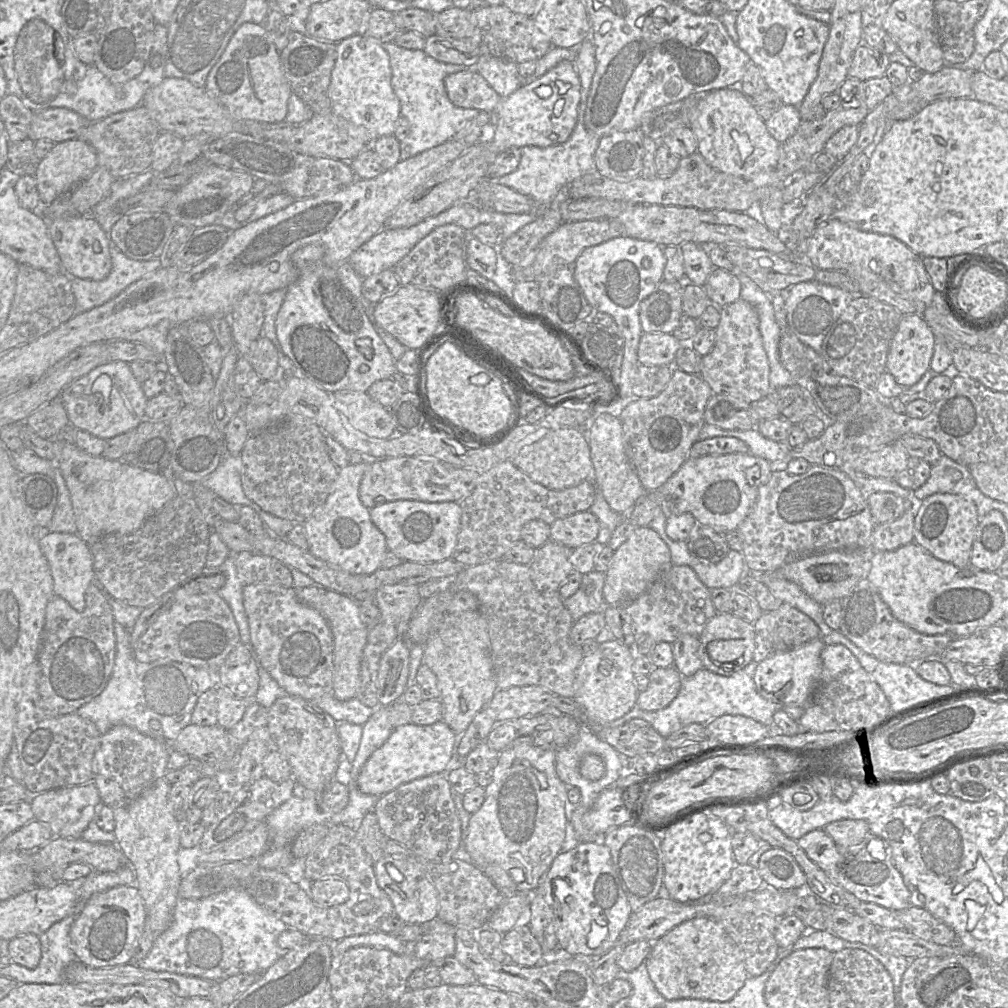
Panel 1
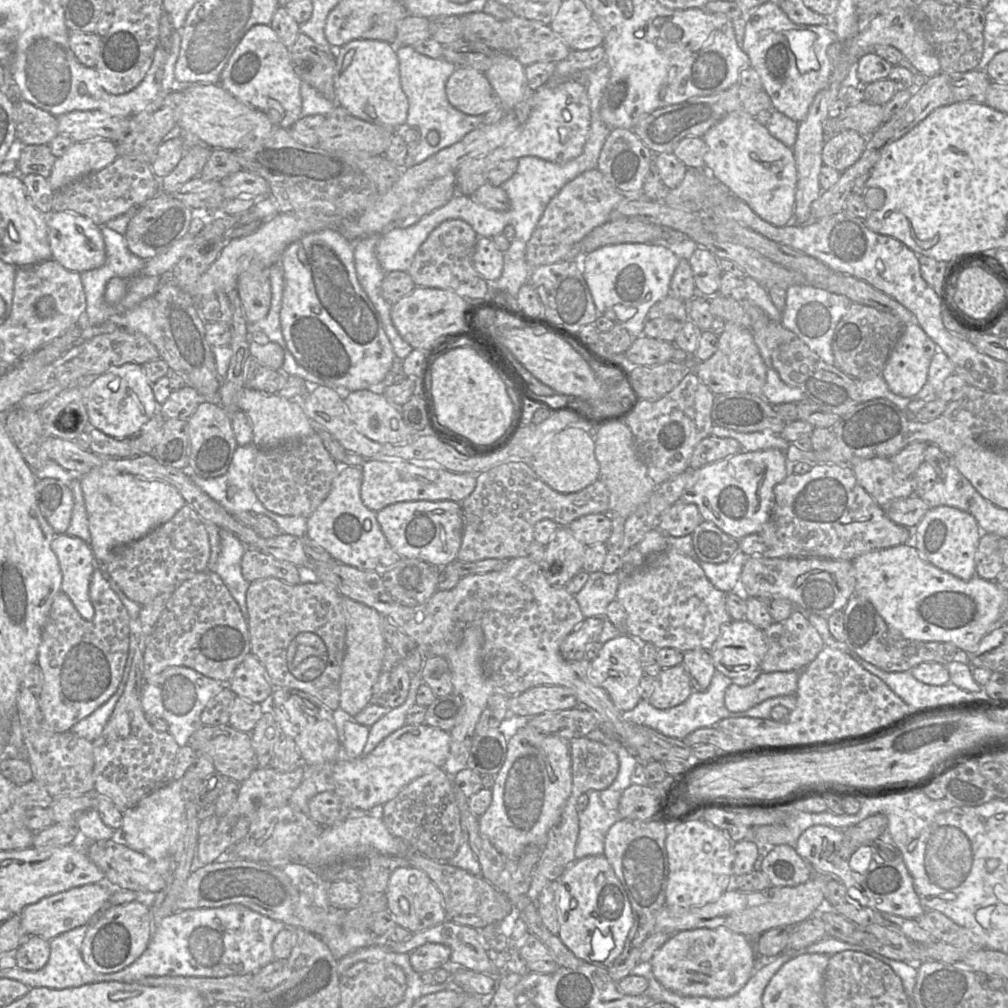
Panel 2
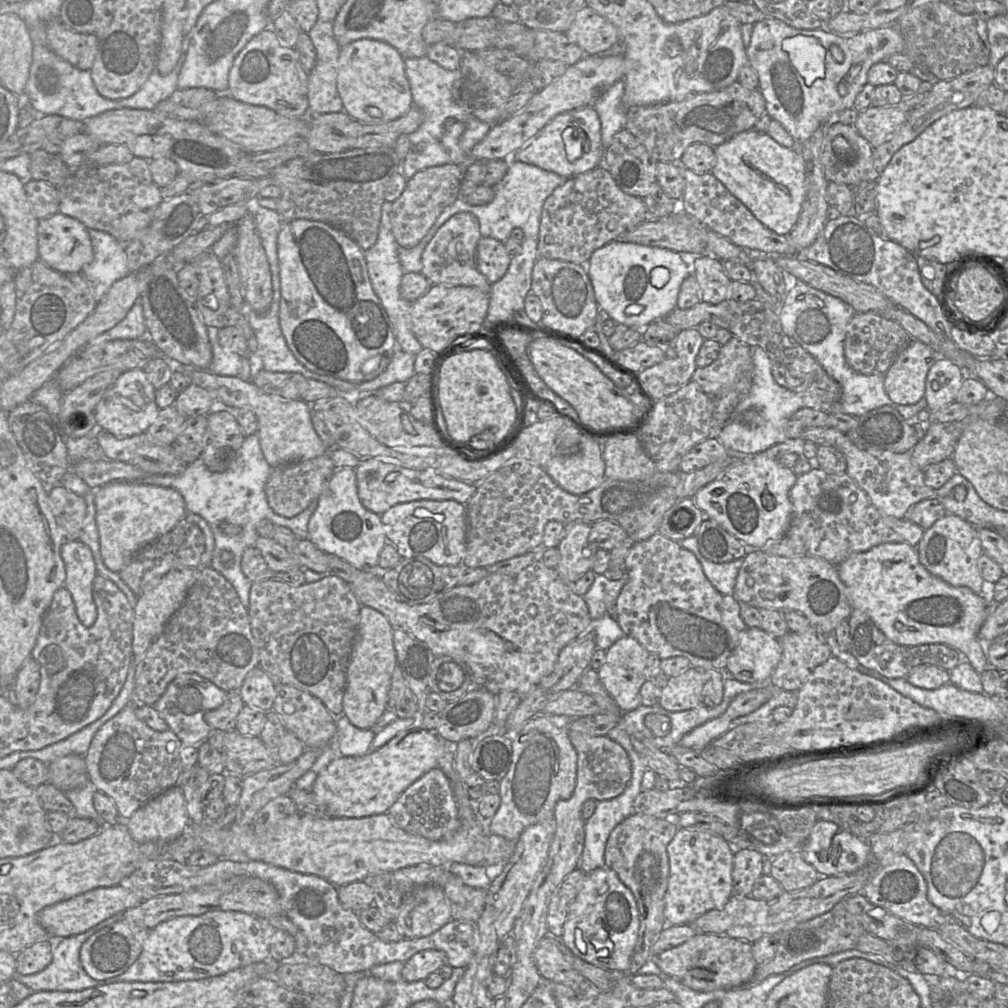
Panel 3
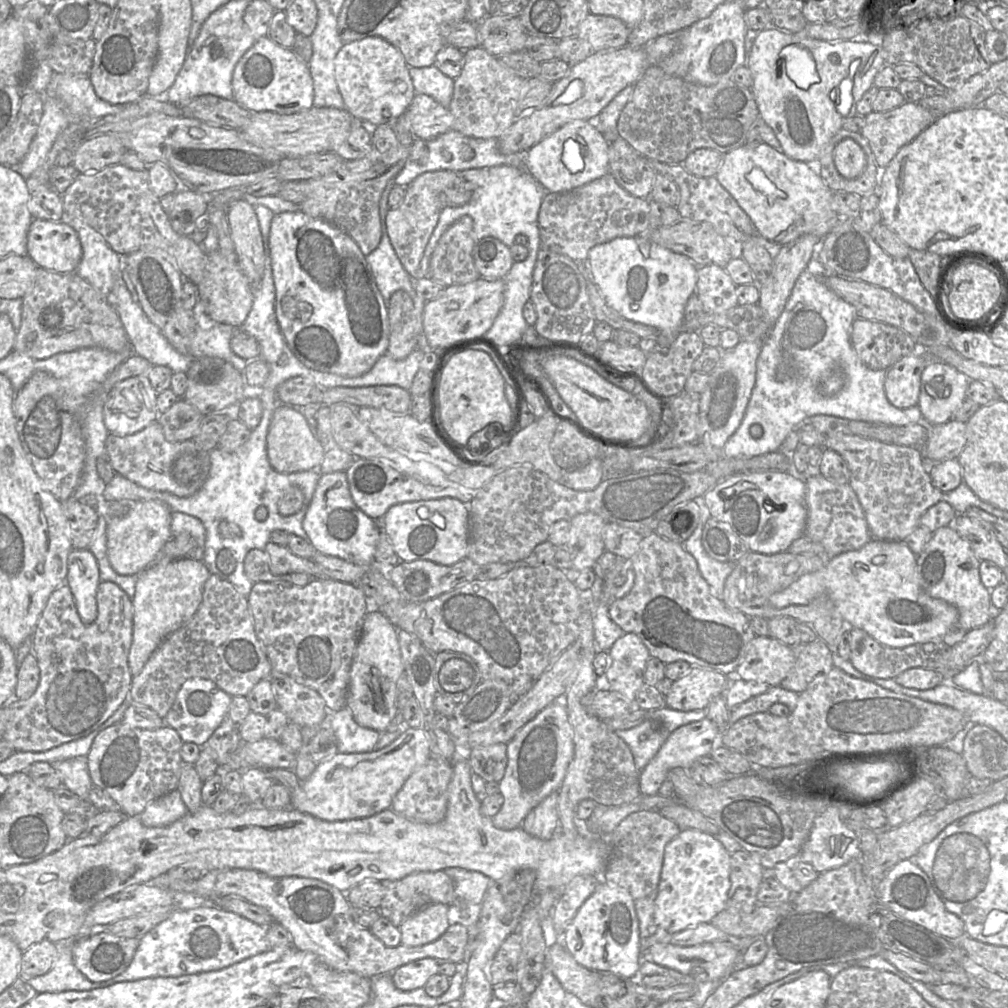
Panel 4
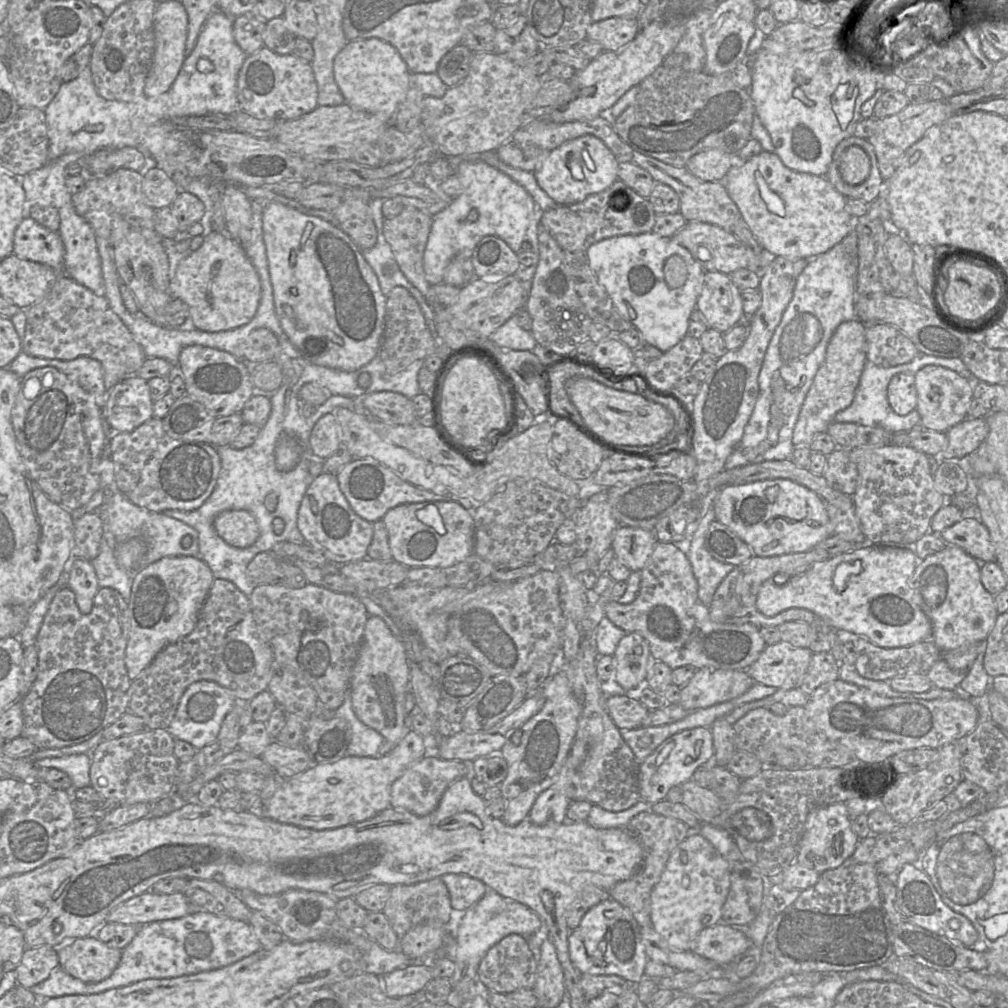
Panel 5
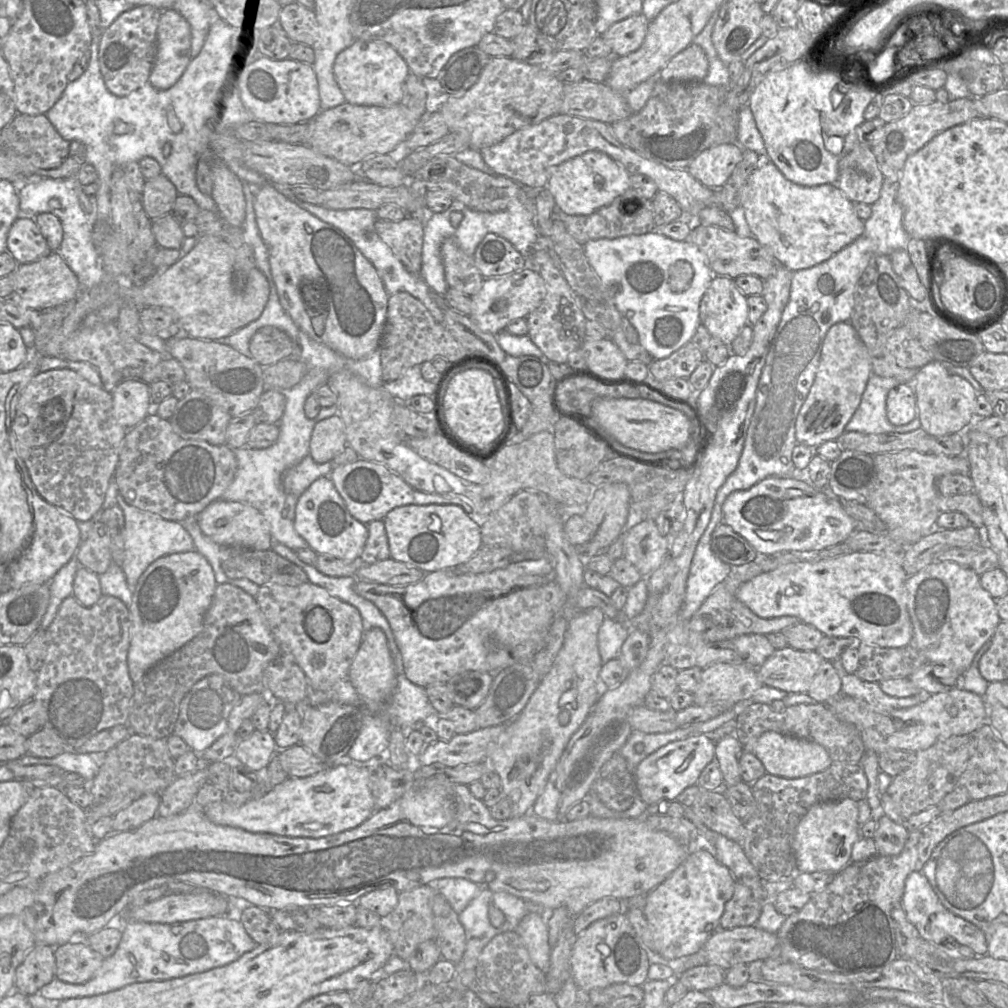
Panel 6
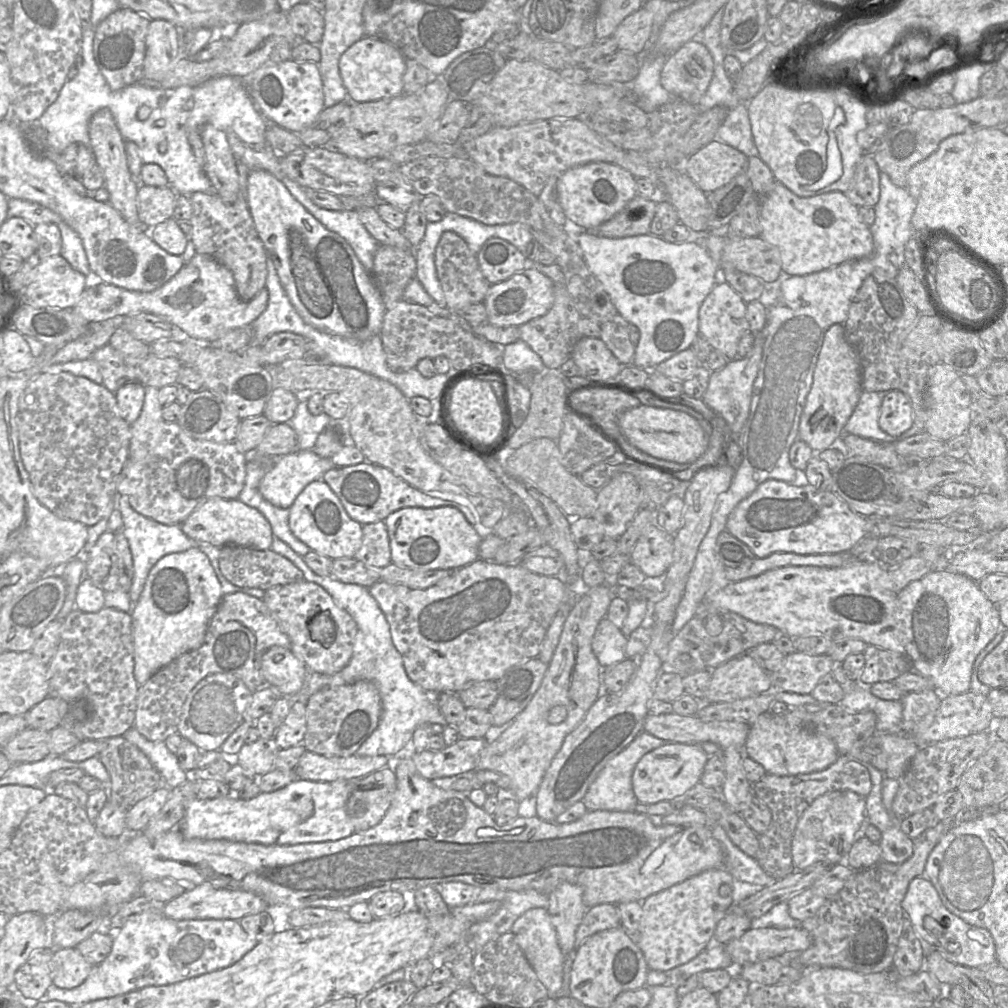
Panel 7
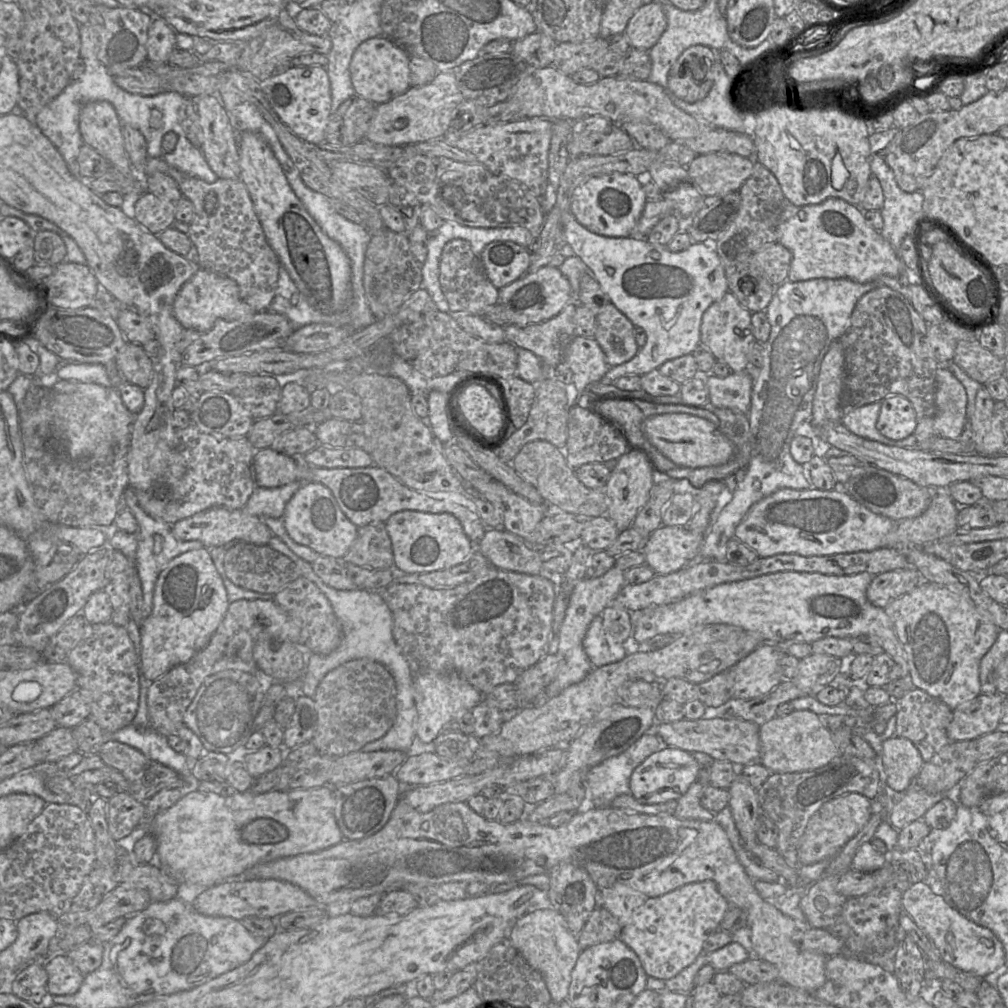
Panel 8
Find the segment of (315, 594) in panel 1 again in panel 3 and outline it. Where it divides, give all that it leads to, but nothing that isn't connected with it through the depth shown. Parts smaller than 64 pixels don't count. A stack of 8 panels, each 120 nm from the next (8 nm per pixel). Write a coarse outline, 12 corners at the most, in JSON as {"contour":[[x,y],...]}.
{"contour":[[361,606],[343,714],[372,729],[389,707],[394,628]]}

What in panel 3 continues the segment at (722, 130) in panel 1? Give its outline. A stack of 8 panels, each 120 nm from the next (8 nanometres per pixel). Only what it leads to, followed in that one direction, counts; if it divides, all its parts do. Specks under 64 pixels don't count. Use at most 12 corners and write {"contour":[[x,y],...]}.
{"contour":[[766,133],[716,146],[711,173],[755,218],[788,235],[804,161]]}

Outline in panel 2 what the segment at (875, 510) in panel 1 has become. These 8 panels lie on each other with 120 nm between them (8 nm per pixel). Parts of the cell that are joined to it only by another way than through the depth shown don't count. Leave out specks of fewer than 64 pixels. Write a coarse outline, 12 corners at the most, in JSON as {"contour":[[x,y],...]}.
{"contour":[[917,495],[881,507],[893,522],[914,529],[930,510]]}

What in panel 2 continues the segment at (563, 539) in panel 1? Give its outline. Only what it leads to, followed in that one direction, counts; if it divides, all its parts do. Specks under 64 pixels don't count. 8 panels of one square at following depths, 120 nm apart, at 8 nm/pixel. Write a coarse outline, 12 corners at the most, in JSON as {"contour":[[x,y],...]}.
{"contour":[[588,514],[567,526],[586,547],[605,543],[608,514]]}

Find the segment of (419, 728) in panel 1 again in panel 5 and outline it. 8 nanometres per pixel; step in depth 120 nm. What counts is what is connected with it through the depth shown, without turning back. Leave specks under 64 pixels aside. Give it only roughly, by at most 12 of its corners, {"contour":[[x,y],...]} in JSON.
{"contour":[[411,729],[382,757],[346,754],[284,780],[248,811],[314,830],[390,807],[421,760]]}

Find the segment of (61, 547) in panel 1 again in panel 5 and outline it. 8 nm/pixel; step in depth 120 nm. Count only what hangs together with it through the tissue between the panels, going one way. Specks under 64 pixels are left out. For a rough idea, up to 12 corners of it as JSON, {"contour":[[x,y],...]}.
{"contour":[[72,558],[67,585],[90,613],[100,589],[93,564]]}

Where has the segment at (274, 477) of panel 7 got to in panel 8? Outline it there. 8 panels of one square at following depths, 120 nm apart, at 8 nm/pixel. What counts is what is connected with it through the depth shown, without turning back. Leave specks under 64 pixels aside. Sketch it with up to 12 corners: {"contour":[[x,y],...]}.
{"contour":[[303,483],[256,486],[242,509],[249,515],[282,518]]}

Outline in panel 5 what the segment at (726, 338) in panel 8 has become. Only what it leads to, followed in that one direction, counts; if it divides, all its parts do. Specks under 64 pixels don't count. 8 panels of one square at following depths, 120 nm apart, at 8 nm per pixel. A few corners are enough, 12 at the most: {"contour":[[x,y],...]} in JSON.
{"contour":[[706,271],[697,307],[726,333],[746,316],[727,274]]}

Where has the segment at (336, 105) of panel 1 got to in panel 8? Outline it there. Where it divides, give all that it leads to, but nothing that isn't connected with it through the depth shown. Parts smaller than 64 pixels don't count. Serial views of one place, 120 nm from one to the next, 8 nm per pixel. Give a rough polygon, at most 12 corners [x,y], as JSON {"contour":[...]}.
{"contour":[[364,41],[349,67],[355,94],[376,105],[411,87],[407,52]]}

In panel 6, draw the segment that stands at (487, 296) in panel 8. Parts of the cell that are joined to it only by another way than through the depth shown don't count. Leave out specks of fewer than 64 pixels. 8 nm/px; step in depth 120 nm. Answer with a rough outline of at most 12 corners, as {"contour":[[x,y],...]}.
{"contour":[[453,238],[441,246],[448,288],[468,296],[484,278]]}

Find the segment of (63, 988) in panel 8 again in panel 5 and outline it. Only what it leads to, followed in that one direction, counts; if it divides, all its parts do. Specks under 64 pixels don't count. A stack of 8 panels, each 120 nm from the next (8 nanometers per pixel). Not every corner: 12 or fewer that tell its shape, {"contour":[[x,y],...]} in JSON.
{"contour":[[95,934],[58,949],[59,967],[85,983],[108,978],[121,949]]}

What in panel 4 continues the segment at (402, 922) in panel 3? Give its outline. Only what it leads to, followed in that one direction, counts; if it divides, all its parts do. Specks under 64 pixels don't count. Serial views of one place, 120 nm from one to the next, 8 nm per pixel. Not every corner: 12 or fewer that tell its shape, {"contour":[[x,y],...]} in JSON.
{"contour":[[432,903],[399,927],[401,944],[422,946],[449,927],[449,905]]}

